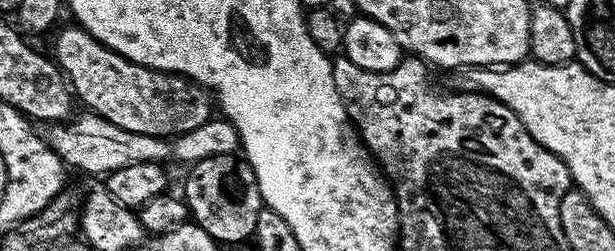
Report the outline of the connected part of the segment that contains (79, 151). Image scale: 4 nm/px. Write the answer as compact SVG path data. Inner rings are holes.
M86 110L83 113L83 116L75 115L65 122L51 123L48 143L67 169L79 168L82 172L90 172L86 174L109 174L120 170L120 166L132 166L132 162L165 165L166 160L179 160L183 166L189 166L220 154L235 155L240 148L236 126L232 126L232 122L225 118L208 119L204 126L196 126L196 130L167 138L132 134L132 130L120 130L120 126L108 122L95 112Z

